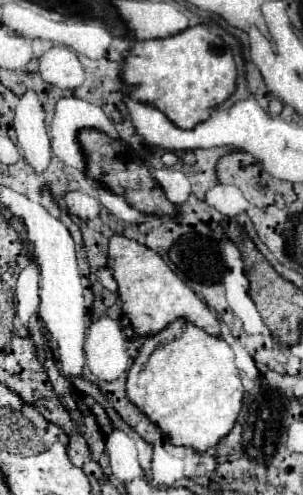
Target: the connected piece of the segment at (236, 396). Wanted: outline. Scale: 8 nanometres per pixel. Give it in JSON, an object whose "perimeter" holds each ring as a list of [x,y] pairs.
{"perimeter":[[[185,318],[147,336],[127,374],[127,396],[177,446],[205,452],[233,428],[243,398],[243,384],[231,346]]]}

